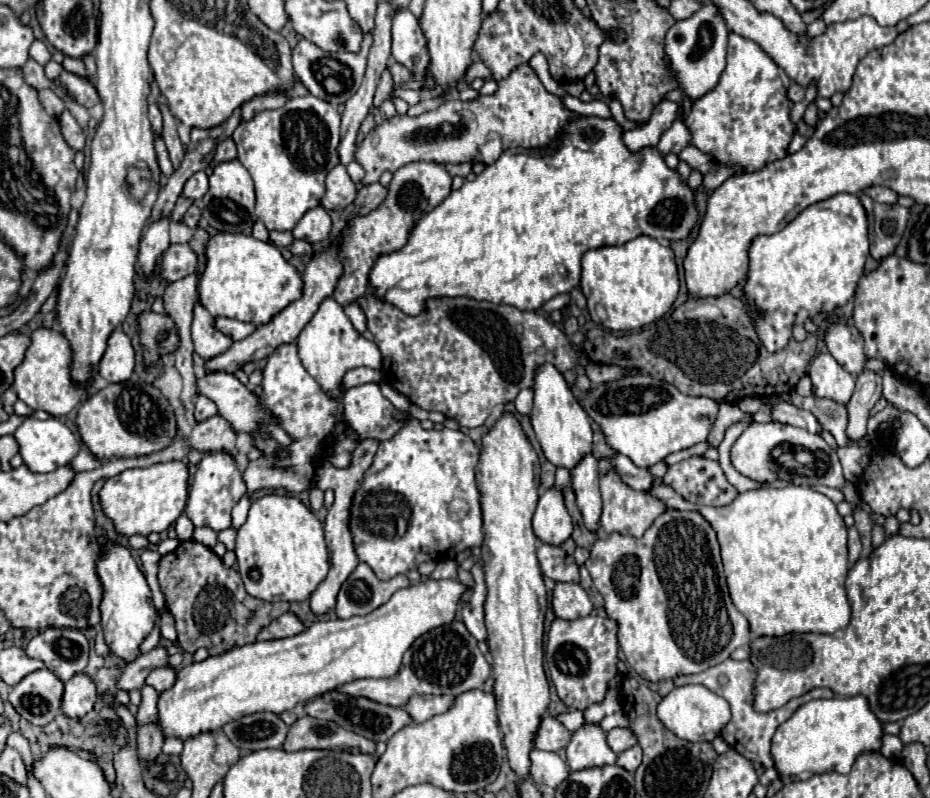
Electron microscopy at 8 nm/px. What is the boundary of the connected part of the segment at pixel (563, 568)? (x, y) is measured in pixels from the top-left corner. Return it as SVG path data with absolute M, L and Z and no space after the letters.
M574 540L560 544L560 548L548 548L548 544L542 544L538 548L538 562L540 562L542 574L546 578L552 578L554 582L578 584L580 574L574 562L574 548L576 548Z

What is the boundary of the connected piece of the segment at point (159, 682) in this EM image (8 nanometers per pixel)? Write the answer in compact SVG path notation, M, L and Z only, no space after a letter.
M162 666L162 668L156 668L148 674L146 684L154 686L158 692L164 692L164 690L170 690L176 684L176 680L178 680L178 670Z

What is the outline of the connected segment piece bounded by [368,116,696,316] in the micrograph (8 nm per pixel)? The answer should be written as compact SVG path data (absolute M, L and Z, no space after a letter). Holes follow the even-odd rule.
M582 116L576 122L570 122L566 126L564 136L566 140L562 140L562 146L552 148L552 152L540 156L538 152L532 150L524 150L524 148L510 148L506 150L494 164L486 166L482 174L478 174L472 182L466 180L462 184L462 188L452 190L448 194L448 198L438 204L434 210L426 212L410 230L408 242L404 248L390 252L390 254L382 254L376 264L372 266L370 274L368 274L368 282L376 294L376 298L394 304L398 310L402 310L408 316L418 316L426 310L426 302L432 298L472 298L472 300L488 300L494 304L510 304L516 306L518 310L538 310L544 302L548 302L550 298L554 298L556 294L562 292L570 292L578 286L580 282L580 258L586 250L596 250L598 246L622 246L642 234L650 236L650 238L666 238L666 240L682 240L688 236L688 232L692 230L692 226L696 224L696 210L694 210L694 194L692 190L680 182L680 176L676 170L670 170L664 162L664 158L660 156L660 152L656 152L656 148L644 148L638 154L632 154L624 142L622 142L622 128L614 122L614 120L604 120L604 118L596 118L596 116ZM568 270L568 282L562 280L562 272Z

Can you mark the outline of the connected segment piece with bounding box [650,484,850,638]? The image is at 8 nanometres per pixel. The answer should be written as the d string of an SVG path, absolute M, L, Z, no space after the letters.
M670 486L650 490L652 496L664 500L670 508L700 512L706 522L712 524L720 544L720 556L724 574L730 590L730 598L738 612L750 622L750 630L756 638L772 636L782 638L786 634L834 634L846 628L850 622L850 604L846 596L846 574L848 574L848 548L846 548L846 526L836 510L836 504L824 494L814 492L810 486L786 486L786 488L762 488L738 494L726 506L702 506L684 500Z

